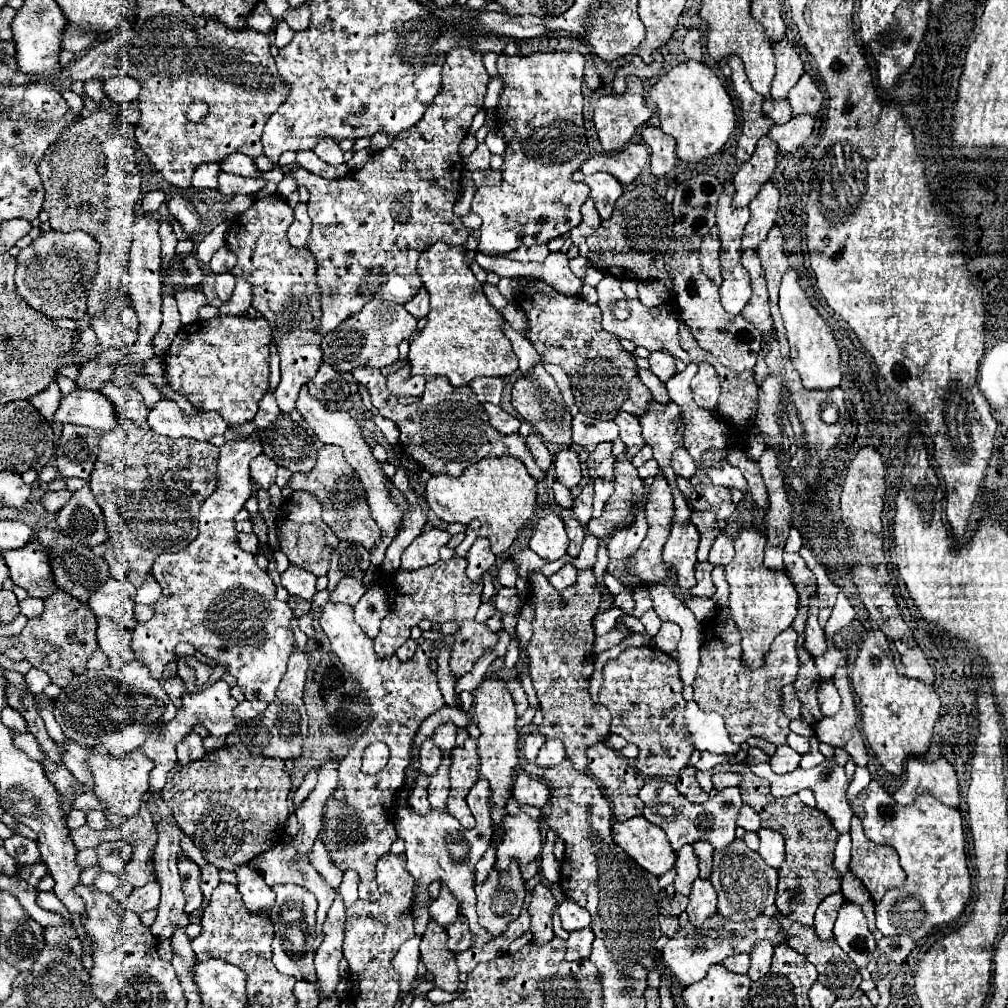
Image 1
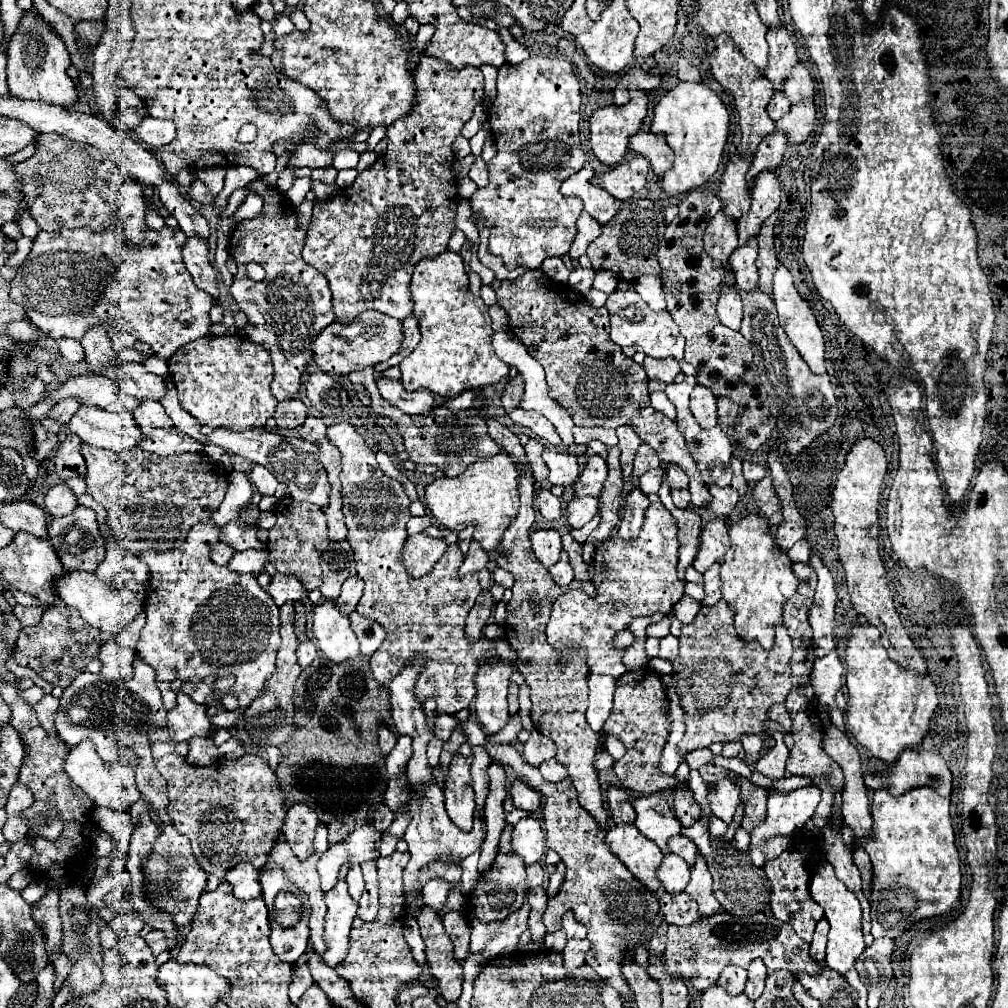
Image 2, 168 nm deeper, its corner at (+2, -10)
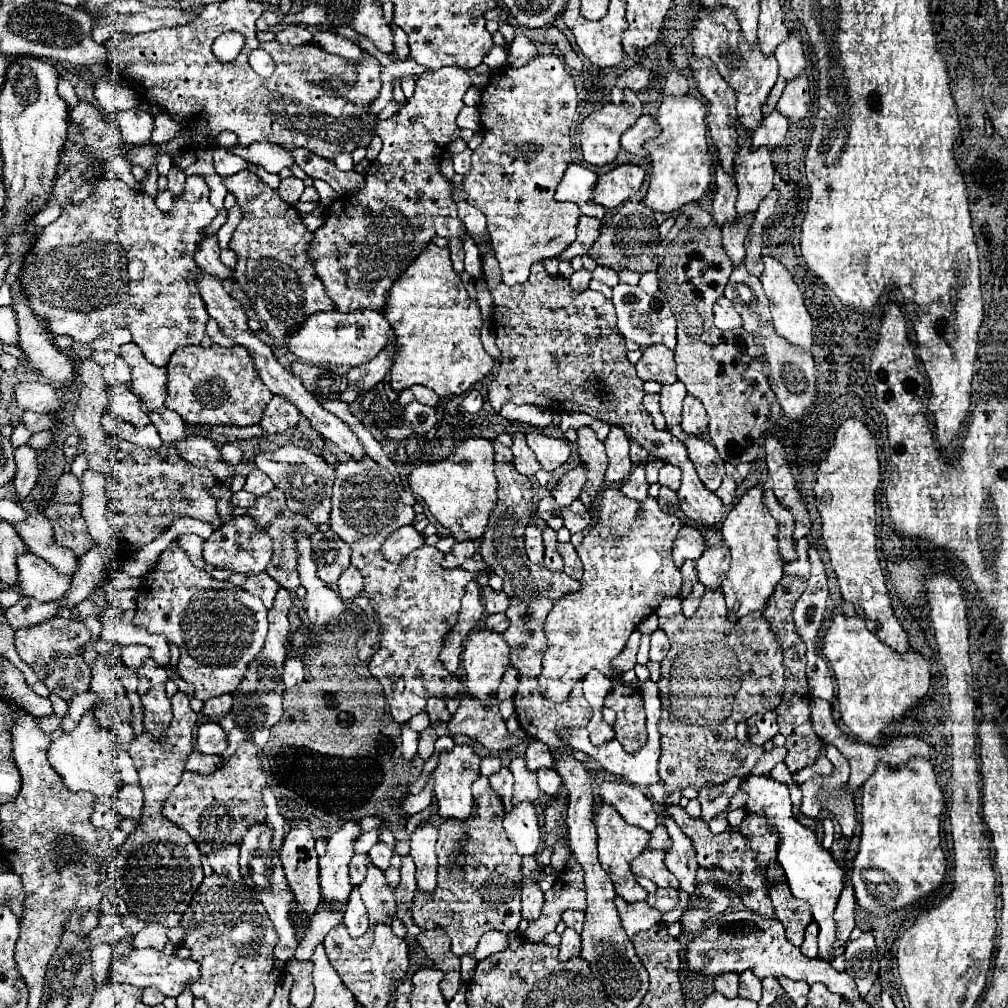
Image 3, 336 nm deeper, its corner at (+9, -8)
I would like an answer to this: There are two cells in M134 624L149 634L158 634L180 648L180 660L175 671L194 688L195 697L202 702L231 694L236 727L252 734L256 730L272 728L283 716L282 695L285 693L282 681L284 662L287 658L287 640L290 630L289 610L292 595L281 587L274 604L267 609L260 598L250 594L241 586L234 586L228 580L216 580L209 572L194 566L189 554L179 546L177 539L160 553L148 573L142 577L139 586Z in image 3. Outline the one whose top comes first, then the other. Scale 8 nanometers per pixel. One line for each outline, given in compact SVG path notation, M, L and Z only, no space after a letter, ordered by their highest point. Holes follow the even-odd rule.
M177 539L160 553L152 568L142 577L138 590L136 616L133 618L135 626L149 634L158 634L180 648L180 660L175 671L178 677L193 685L195 697L205 702L235 692L245 678L250 662L258 657L265 644L269 609L262 600L241 586L234 586L228 580L216 580L206 570L194 566Z
M281 587L276 594L274 604L269 608L269 630L265 639L264 647L258 657L250 662L249 670L245 678L235 692L231 693L233 705L231 713L234 715L236 727L252 734L256 730L272 728L283 716L282 695L285 693L284 681L282 681L284 662L287 658L287 640L290 630L289 610L292 607L292 595Z

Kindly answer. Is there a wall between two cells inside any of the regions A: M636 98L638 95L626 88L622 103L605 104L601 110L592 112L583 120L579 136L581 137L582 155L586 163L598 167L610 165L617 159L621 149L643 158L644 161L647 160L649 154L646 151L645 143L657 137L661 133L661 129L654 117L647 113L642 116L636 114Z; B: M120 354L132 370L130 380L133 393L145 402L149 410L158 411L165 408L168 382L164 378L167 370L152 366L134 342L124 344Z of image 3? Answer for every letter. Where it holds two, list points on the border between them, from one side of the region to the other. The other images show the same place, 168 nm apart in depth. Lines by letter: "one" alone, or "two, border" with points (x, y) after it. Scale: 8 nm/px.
A: two, border (640, 116), (620, 137), (621, 148)
B: one

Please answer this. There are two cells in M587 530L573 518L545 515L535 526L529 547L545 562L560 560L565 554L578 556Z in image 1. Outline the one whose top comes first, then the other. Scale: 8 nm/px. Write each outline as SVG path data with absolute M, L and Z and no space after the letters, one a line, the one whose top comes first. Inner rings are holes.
M545 515L535 526L528 546L536 557L545 562L560 560L568 553L569 546L564 518Z
M567 516L564 518L564 527L569 542L568 554L571 555L571 557L578 556L587 530L585 530L585 526L581 525L579 521L573 518L568 518Z

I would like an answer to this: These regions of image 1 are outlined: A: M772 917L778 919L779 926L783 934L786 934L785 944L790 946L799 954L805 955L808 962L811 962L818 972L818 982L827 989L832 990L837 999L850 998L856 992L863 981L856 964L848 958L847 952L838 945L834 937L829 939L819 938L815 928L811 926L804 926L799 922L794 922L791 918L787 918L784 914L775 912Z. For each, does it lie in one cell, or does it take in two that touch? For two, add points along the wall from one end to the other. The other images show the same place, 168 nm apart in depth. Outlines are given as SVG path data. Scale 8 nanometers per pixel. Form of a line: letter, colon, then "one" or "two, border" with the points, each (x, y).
A: one

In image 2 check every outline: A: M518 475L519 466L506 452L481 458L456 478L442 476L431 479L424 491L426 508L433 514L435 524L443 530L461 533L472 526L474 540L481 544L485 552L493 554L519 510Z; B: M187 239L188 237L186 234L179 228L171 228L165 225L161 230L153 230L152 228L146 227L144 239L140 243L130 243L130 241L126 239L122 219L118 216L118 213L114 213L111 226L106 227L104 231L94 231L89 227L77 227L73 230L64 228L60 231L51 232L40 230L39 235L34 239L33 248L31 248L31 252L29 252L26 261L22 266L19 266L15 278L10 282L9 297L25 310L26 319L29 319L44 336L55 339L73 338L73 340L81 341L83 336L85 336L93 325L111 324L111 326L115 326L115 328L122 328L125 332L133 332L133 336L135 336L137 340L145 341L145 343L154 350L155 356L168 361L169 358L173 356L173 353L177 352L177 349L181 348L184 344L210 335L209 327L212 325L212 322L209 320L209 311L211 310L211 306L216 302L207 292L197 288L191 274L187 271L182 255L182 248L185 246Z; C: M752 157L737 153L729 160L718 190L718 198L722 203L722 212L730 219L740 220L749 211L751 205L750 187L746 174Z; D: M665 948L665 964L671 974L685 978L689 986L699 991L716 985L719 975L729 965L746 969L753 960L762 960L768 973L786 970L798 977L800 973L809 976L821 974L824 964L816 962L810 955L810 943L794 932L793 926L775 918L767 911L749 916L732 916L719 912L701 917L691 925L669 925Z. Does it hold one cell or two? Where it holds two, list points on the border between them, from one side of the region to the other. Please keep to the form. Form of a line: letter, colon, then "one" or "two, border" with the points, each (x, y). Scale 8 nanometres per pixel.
A: one
B: one
C: one
D: one

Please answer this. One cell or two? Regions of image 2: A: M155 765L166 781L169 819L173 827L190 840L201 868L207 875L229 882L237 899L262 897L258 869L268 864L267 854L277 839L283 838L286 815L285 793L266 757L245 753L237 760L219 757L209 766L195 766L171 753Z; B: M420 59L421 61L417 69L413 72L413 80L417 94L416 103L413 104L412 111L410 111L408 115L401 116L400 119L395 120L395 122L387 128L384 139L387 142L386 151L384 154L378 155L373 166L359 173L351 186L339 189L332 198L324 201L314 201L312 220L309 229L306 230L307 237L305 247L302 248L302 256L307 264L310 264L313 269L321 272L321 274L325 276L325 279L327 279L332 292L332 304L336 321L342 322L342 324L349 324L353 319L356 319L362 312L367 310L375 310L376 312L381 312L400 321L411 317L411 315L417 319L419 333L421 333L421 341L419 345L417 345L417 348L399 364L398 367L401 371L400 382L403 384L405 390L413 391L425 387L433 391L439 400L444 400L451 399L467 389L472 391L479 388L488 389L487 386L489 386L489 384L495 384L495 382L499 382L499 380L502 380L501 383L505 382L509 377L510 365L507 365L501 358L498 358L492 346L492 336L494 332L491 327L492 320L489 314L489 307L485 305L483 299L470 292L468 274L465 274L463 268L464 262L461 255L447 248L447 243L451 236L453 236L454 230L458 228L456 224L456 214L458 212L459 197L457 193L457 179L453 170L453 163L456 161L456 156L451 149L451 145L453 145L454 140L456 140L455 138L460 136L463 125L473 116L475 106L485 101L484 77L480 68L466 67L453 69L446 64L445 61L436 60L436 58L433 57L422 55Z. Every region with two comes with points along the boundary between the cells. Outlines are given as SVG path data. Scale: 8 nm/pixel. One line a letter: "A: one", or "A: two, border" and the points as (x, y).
A: two, border (258, 868), (247, 859), (243, 859), (232, 867), (223, 876), (224, 878)
B: two, border (447, 249), (432, 257), (424, 257), (414, 266), (408, 286), (413, 305), (412, 314)

